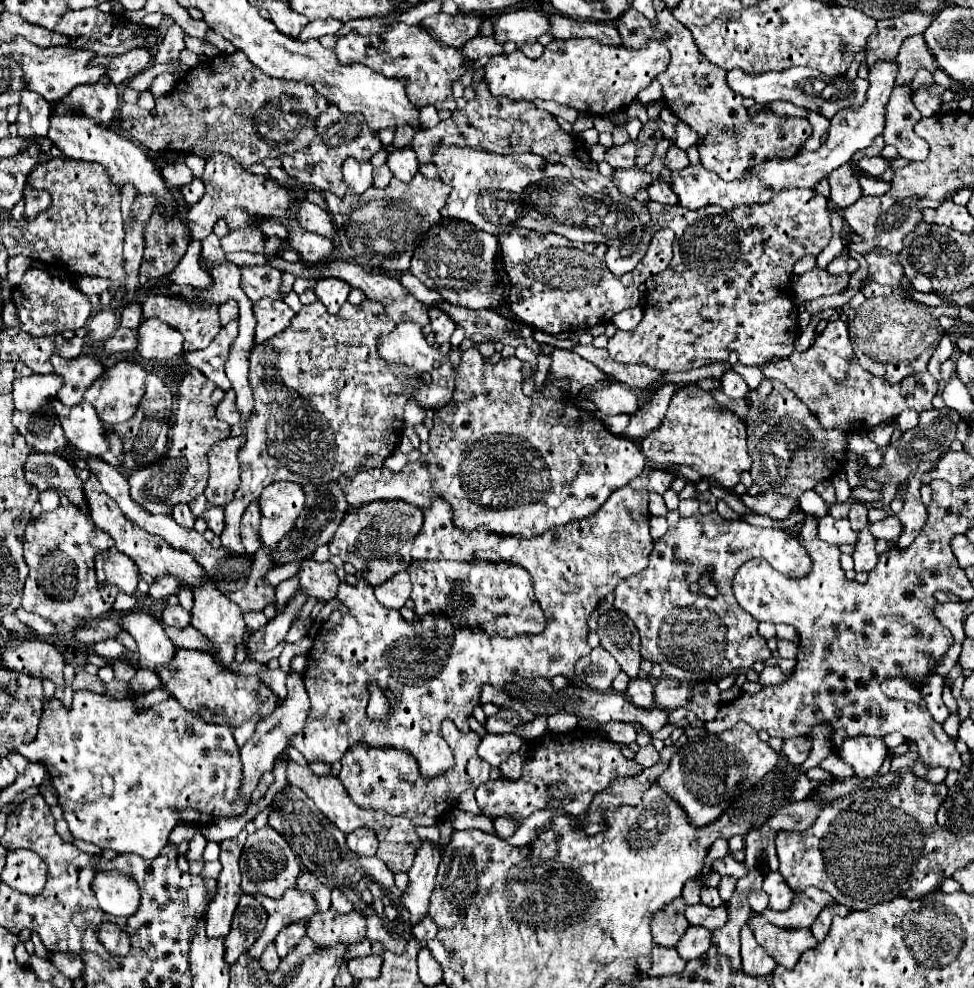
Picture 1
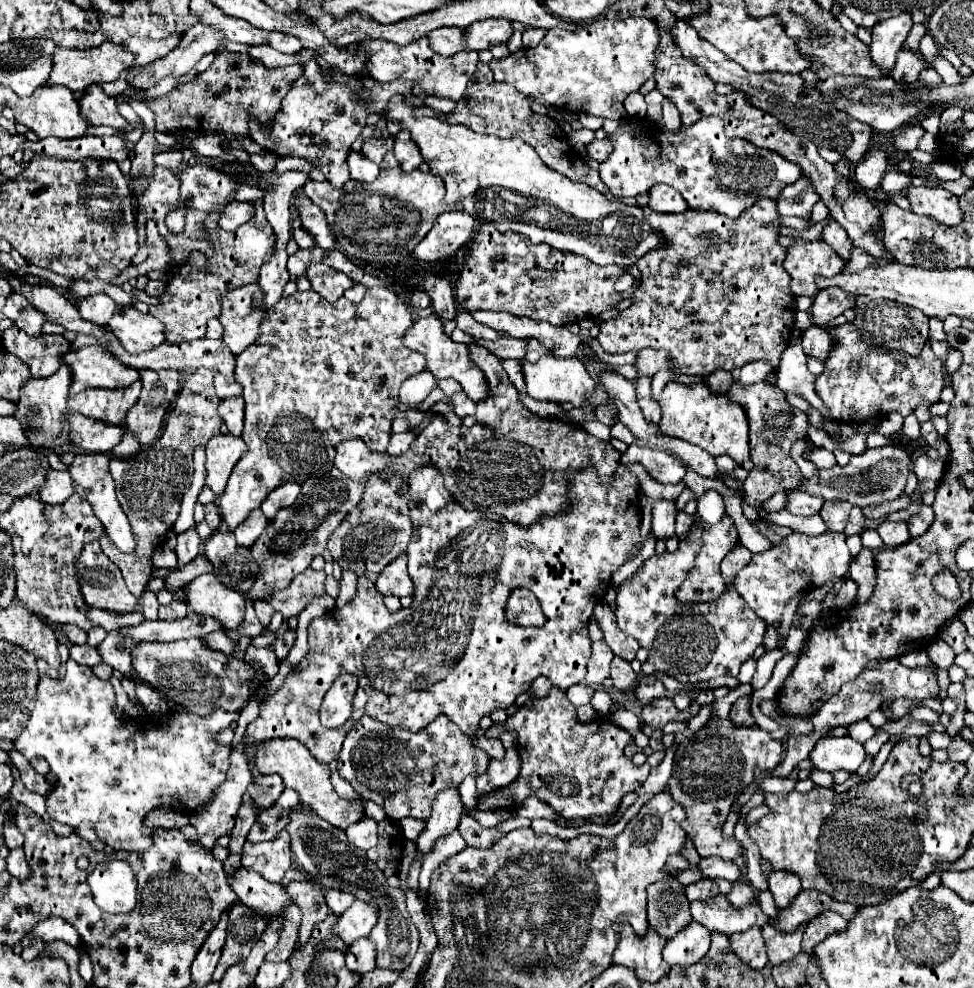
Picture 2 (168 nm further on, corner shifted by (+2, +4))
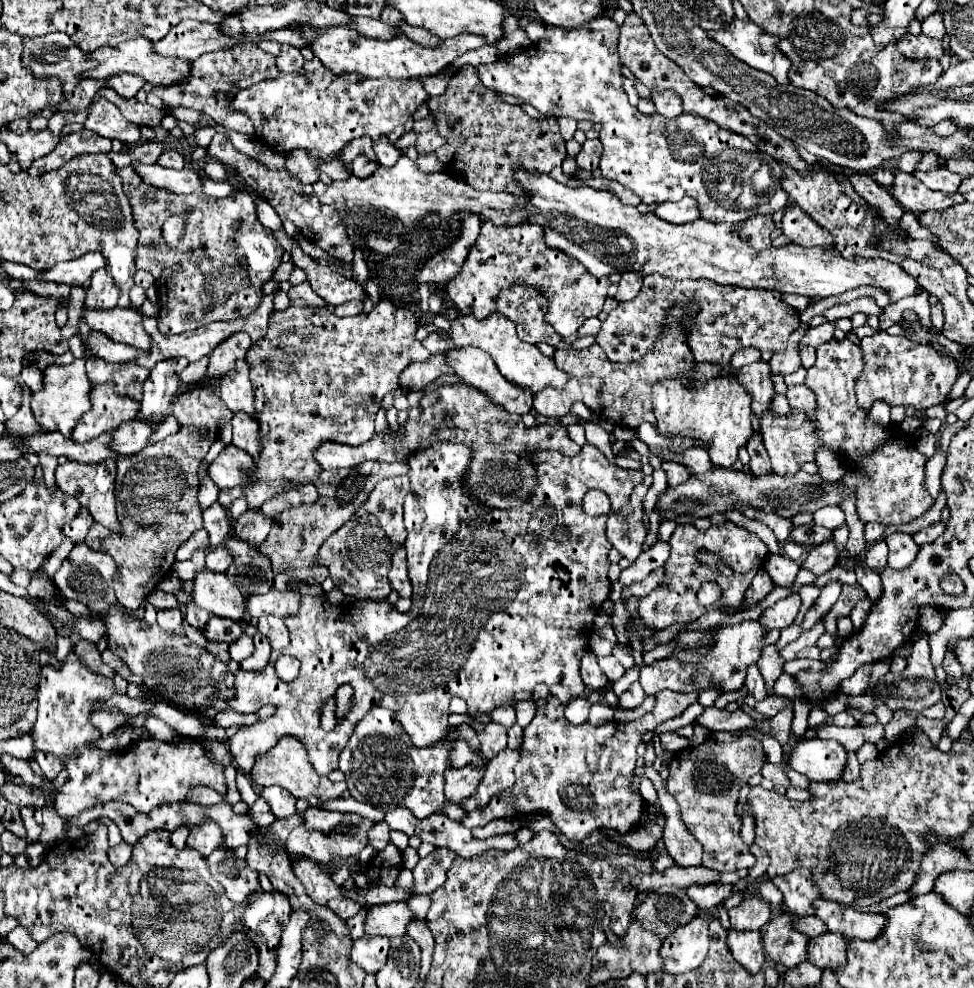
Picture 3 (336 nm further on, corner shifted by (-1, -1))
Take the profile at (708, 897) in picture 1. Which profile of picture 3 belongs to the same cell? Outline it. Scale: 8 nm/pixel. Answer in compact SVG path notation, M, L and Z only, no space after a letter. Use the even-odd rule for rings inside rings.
M720 883L694 885L686 893L698 905L698 909L712 909L732 895L732 885L720 885Z

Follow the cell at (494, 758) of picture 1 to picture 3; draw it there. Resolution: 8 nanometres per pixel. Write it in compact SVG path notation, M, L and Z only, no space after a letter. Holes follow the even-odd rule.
M486 723L482 733L478 733L478 739L478 755L482 755L484 759L492 759L494 755L498 755L498 751L506 747L506 727L502 727L500 723Z

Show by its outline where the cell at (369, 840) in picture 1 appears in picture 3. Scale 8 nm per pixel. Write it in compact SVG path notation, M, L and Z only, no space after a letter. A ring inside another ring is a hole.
M386 821L376 823L374 829L370 829L368 837L370 837L370 845L372 845L376 851L382 851L382 849L390 843L390 827L388 827L388 823L386 823Z

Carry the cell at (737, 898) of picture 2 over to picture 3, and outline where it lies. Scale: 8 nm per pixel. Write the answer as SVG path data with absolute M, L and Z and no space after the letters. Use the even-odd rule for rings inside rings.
M756 897L744 899L742 905L730 911L730 923L734 931L760 931L764 929L768 919L770 919L770 905Z

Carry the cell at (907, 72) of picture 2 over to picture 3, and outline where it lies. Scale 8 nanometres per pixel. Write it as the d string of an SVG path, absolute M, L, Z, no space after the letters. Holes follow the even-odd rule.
M906 33L906 39L902 39L902 43L896 45L898 51L902 55L906 55L908 59L926 59L926 57L942 57L944 47L940 39L932 39L926 37L924 33L920 35L912 35Z

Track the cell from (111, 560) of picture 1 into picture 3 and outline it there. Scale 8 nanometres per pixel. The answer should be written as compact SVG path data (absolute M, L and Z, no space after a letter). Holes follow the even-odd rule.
M78 543L72 549L72 553L64 559L62 567L54 573L52 581L60 589L62 595L84 603L94 615L104 615L110 607L114 607L118 603L116 595L114 595L114 587L112 587L112 577L116 573L118 573L118 567L108 553L92 551L88 545Z

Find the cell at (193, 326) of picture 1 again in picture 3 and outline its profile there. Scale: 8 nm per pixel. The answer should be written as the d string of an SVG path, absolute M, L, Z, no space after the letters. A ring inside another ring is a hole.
M132 167L116 169L122 177L122 185L126 191L126 197L130 197L130 205L134 209L134 225L138 227L138 247L136 247L136 269L150 271L156 289L158 289L158 305L160 305L160 319L158 329L164 335L178 335L186 333L198 327L204 327L212 321L230 321L232 317L246 317L252 311L252 305L258 301L258 295L262 293L262 285L272 279L274 267L280 265L280 257L284 249L280 243L270 235L266 227L258 223L256 211L254 211L254 195L248 195L250 191L238 189L228 197L206 197L202 193L198 195L176 195L166 189L148 187L142 183L142 179L136 175ZM182 215L186 219L184 235L180 239L178 247L168 247L162 237L162 223L172 217Z

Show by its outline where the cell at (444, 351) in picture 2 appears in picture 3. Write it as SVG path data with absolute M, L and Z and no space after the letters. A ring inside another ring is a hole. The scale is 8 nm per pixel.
M464 347L464 349L452 349L446 353L446 363L456 371L458 377L464 379L464 383L476 387L478 391L486 393L494 405L500 405L504 407L508 413L518 413L518 415L524 415L524 413L530 413L532 411L532 399L534 399L534 391L522 391L522 387L514 387L514 383L506 381L496 363L490 359L490 355L486 355L486 351L480 351L480 349L474 349L474 347Z

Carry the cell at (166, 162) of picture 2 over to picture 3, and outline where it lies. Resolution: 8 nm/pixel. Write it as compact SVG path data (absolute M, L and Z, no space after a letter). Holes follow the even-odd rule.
M164 151L158 157L158 163L162 167L172 167L172 169L182 169L184 167L184 157L178 151Z

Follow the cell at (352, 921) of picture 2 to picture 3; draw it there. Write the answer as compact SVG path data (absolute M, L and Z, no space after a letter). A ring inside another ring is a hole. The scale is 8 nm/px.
M398 901L398 903L368 907L368 917L364 927L368 935L402 937L406 935L410 921L416 921L416 915L412 913L406 901Z

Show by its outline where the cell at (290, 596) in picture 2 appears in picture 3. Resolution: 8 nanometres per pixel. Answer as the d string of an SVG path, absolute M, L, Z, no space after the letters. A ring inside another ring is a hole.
M270 589L264 595L250 595L246 601L246 613L252 619L258 619L262 615L274 615L284 619L298 611L298 601L300 595L294 591Z

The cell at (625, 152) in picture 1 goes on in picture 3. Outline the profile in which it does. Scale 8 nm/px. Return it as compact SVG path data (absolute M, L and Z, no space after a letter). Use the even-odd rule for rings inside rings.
M586 139L584 145L582 145L582 151L576 155L578 169L586 169L586 171L598 169L600 155L602 155L602 143L600 143L600 139Z

